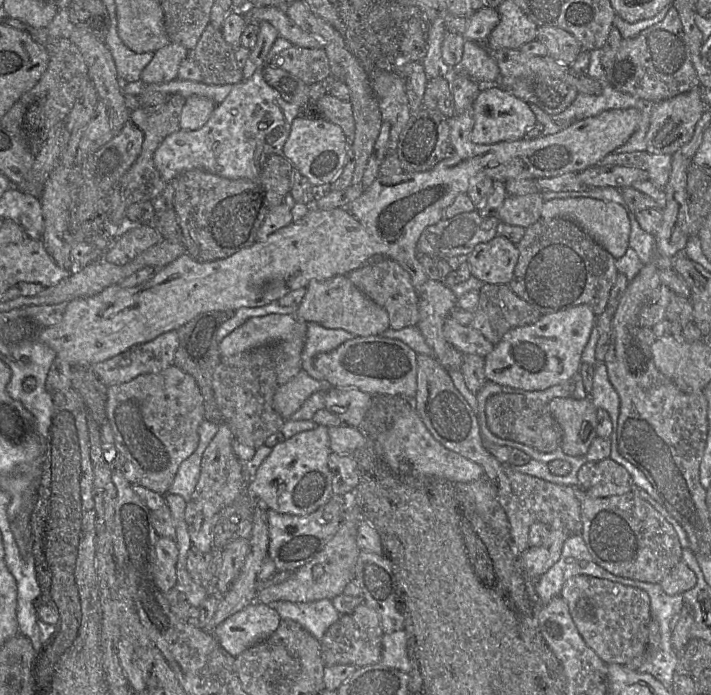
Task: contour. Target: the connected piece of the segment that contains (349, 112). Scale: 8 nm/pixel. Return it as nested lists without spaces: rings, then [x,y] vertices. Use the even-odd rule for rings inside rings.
[[[327,93],[316,102],[323,118],[338,125],[351,142],[355,136],[355,119],[350,101],[343,101]]]

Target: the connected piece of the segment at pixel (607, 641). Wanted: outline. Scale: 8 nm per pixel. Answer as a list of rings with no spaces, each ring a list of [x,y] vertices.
[[[576,575],[565,582],[560,595],[566,601],[570,615],[584,641],[605,663],[625,665],[646,652],[652,615],[650,597],[645,591],[590,575]]]

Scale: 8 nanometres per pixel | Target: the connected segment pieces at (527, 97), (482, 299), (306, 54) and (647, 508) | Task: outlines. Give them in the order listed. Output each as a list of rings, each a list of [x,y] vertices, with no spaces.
[[[545,75],[522,78],[499,78],[498,85],[528,104],[535,104],[549,115],[566,110],[576,99],[578,90],[559,79]]]
[[[484,283],[470,326],[478,330],[492,344],[498,344],[510,330],[532,325],[540,312],[518,297],[506,284]]]
[[[292,45],[278,53],[270,65],[289,72],[307,85],[320,82],[331,75],[329,60],[323,48]]]
[[[583,488],[575,490],[581,502],[582,537],[592,559],[610,573],[648,583],[659,583],[682,560],[682,546],[673,526],[646,500],[633,491],[601,498],[589,497]]]

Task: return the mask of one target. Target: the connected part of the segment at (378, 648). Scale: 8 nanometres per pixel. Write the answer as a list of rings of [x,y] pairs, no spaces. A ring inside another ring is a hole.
[[[361,603],[327,629],[320,640],[322,660],[326,666],[343,664],[364,667],[381,663],[383,634],[379,613],[366,603]]]

